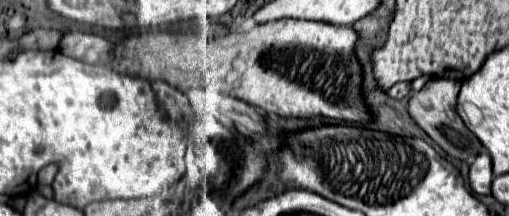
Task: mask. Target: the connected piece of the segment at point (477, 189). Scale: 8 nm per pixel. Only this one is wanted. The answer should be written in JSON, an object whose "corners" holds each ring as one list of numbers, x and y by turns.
{"corners":[[480,153,474,163,470,165,468,171,468,181,470,181,470,189,478,195,486,195,490,193,490,183,492,183,492,165,488,159,488,153]]}

